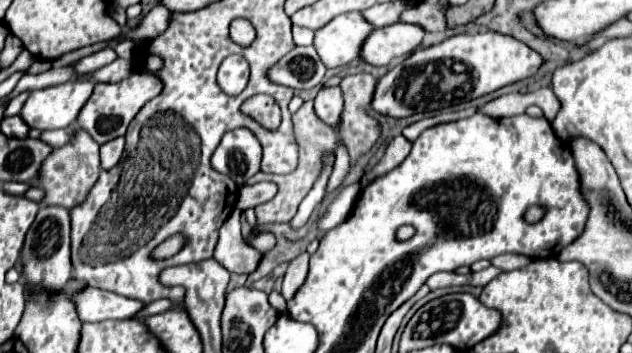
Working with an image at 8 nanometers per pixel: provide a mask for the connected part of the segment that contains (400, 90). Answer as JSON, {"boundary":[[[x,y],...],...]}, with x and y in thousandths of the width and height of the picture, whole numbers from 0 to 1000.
{"boundary":[[[775,85],[756,96],[722,96],[696,125],[655,142],[636,181],[614,198],[595,232],[585,306],[617,334],[642,334],[658,317],[696,312],[835,221],[851,198],[854,181],[854,153],[810,102]]]}

